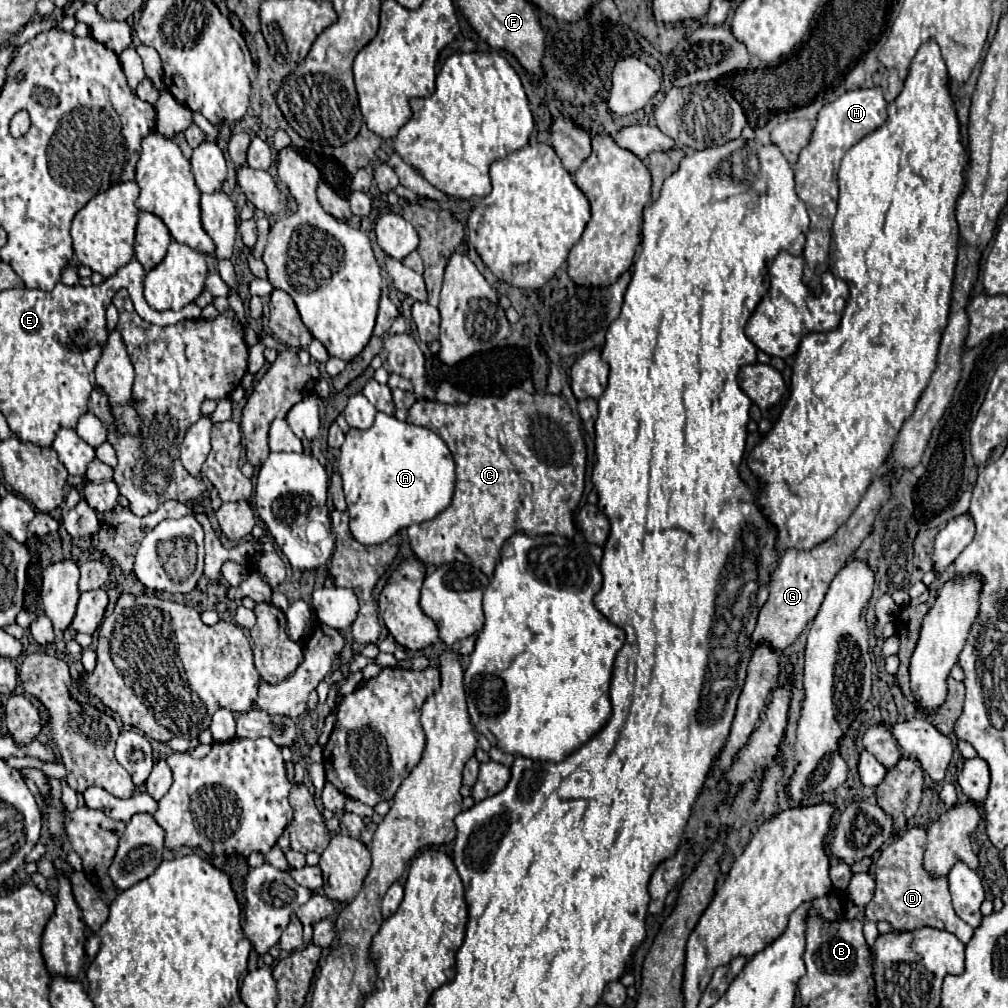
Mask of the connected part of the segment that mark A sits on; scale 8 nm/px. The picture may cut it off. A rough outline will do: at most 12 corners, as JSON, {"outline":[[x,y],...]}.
{"outline":[[384,412],[338,470],[360,544],[452,502],[438,434]]}

